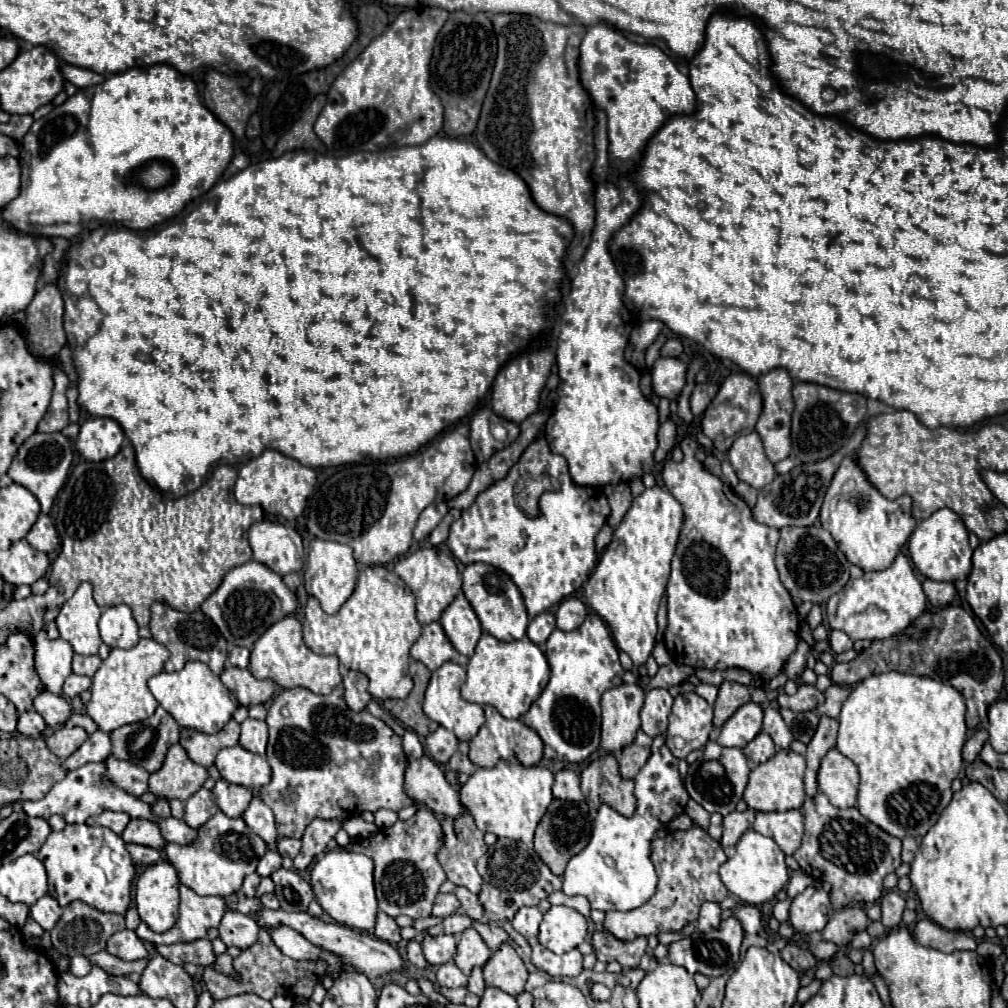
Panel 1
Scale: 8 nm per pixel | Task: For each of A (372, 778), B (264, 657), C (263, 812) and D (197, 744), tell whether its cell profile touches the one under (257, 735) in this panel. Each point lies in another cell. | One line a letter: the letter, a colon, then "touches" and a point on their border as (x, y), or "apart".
A: touches (268, 737)
B: apart
C: apart
D: touches (239, 732)

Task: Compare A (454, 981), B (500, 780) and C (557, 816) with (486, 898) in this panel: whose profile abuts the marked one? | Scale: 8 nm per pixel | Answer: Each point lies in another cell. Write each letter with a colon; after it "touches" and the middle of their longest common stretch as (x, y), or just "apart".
A: apart
B: touches (515, 840)
C: touches (544, 862)

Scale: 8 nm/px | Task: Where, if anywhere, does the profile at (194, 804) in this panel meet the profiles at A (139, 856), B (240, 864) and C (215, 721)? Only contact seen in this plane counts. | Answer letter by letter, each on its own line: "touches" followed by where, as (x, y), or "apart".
A: apart
B: touches (207, 819)
C: apart

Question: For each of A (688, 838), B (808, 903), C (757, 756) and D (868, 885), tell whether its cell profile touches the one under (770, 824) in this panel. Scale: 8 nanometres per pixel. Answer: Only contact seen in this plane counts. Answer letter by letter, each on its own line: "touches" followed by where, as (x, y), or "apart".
A: apart
B: apart
C: apart
D: touches (803, 830)

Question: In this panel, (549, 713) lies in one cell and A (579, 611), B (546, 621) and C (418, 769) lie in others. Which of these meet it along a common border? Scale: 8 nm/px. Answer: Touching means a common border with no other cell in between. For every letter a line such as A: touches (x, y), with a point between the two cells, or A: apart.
A: touches (573, 629)
B: touches (548, 636)
C: apart

